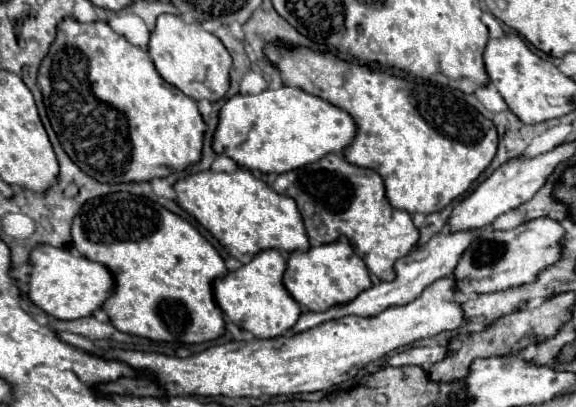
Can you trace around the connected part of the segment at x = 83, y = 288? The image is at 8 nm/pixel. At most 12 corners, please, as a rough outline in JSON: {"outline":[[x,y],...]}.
{"outline":[[31,250],[29,300],[53,318],[91,316],[113,292],[103,264]]}

